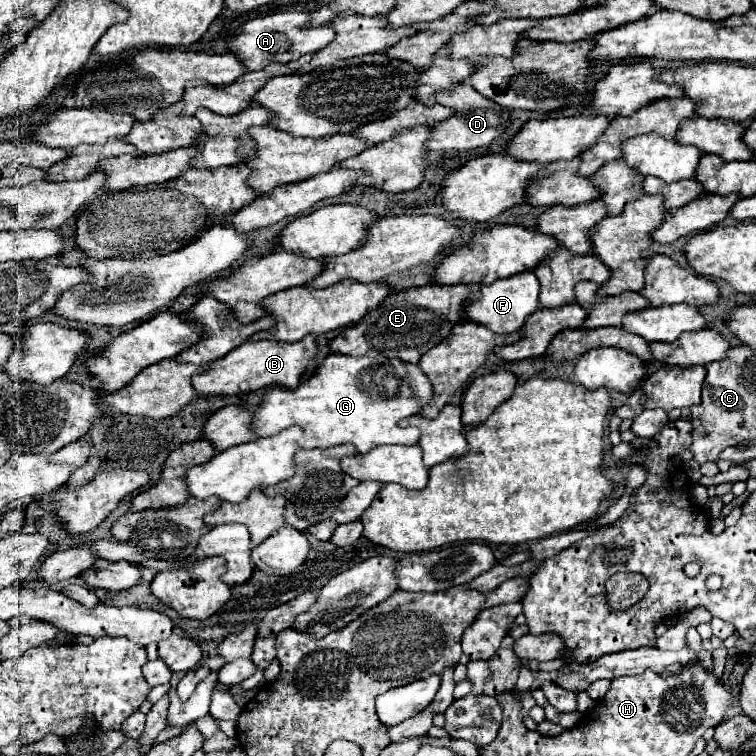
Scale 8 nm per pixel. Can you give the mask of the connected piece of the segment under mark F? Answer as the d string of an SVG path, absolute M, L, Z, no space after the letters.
M534 272L514 274L512 278L502 278L500 282L482 286L480 292L468 300L468 306L464 308L464 312L468 320L484 324L496 334L512 334L522 330L528 316L532 316L540 308L538 296L540 296L540 282Z

